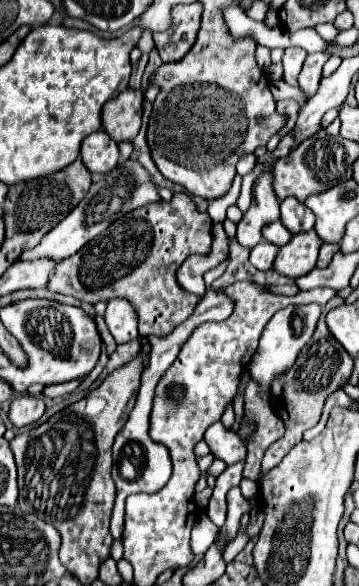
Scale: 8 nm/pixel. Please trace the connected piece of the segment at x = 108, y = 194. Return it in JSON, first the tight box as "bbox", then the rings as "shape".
{"bbox":[19,161,161,261],"shape":[[[121,161],[111,173],[107,173],[105,179],[91,185],[85,199],[59,223],[55,225],[37,247],[25,249],[19,255],[19,261],[35,261],[35,259],[53,259],[63,261],[71,255],[75,255],[83,245],[87,245],[91,239],[95,239],[99,233],[103,233],[113,221],[117,221],[121,215],[145,205],[159,201],[161,197],[155,191],[153,181],[149,179],[147,171],[137,161]]]}

